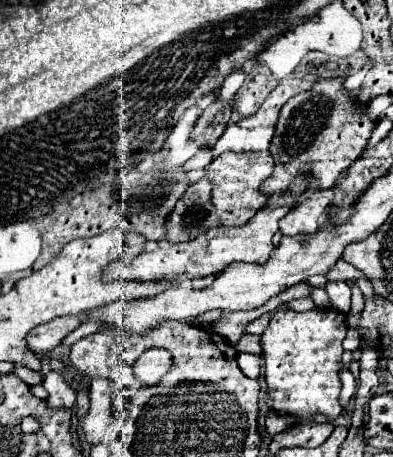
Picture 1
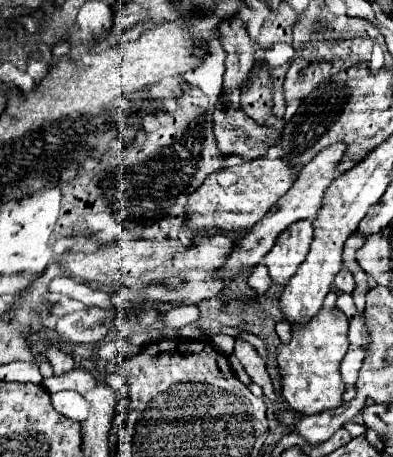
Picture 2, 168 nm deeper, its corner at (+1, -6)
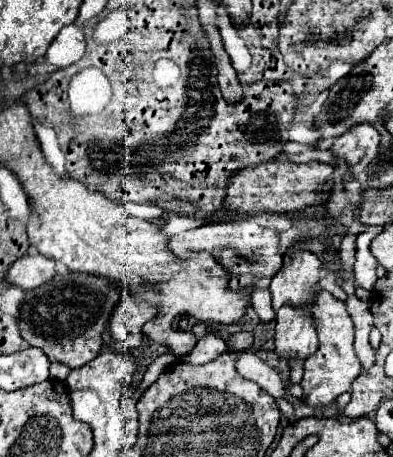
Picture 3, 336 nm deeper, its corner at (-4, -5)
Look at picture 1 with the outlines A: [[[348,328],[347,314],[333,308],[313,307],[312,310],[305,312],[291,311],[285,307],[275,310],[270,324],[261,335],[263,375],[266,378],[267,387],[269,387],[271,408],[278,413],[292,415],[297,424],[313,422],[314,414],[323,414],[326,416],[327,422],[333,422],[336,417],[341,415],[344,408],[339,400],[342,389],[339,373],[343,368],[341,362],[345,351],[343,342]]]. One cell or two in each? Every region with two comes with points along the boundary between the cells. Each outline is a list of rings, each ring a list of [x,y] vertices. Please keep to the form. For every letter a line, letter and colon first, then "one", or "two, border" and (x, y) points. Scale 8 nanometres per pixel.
A: one

